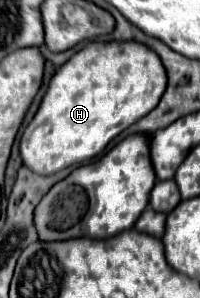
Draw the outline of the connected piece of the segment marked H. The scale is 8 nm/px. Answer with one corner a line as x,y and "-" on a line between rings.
90,41
74,53
52,77
48,93
20,141
20,155
26,167
40,175
52,175
64,167
88,161
104,151
104,147
126,127
150,113
166,89
166,69
150,47
134,41

